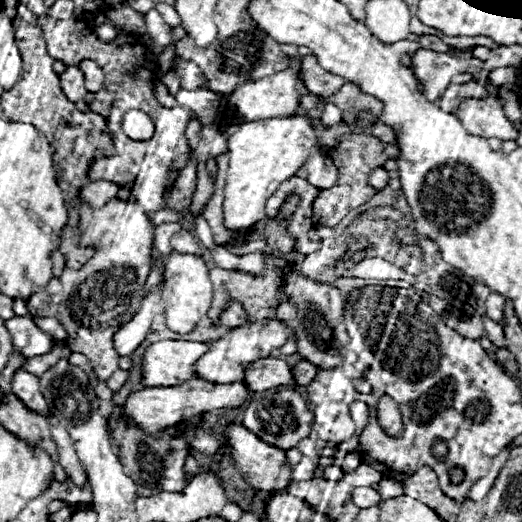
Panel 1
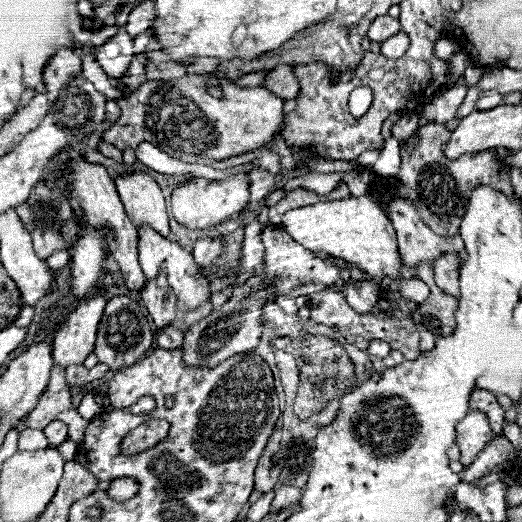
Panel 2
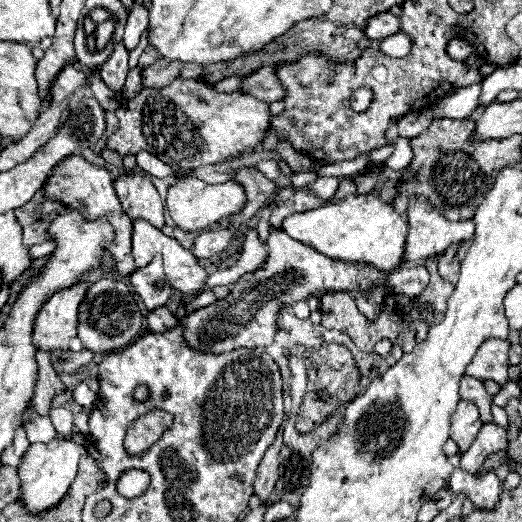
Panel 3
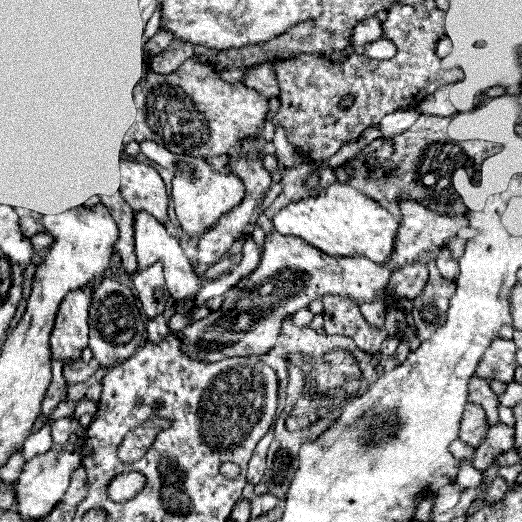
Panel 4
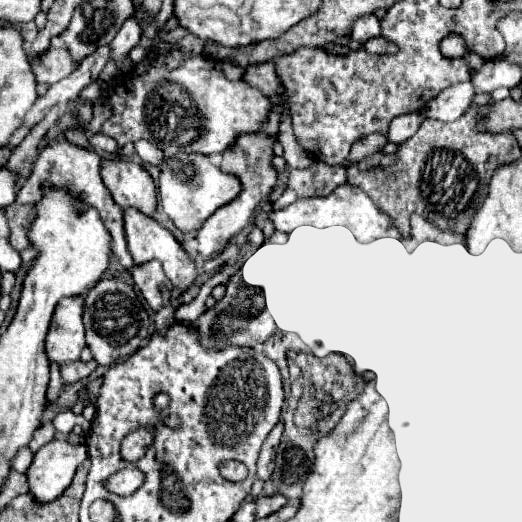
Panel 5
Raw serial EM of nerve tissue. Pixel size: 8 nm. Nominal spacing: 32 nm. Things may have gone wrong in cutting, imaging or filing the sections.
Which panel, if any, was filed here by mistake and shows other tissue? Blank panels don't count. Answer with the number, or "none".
none

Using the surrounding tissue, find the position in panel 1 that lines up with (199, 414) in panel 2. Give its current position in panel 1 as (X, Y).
(385, 364)

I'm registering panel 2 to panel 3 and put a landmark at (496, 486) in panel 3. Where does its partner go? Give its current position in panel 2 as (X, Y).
(501, 497)

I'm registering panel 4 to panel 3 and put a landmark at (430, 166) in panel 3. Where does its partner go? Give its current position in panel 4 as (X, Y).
(417, 159)

